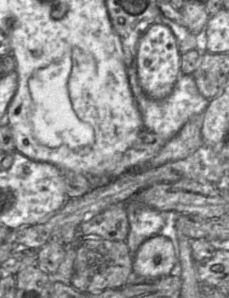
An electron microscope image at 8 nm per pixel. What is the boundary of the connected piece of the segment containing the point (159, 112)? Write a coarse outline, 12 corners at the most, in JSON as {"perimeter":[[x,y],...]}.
{"perimeter":[[135,61],[126,71],[144,129],[164,142],[209,100],[192,75],[180,74],[157,100],[139,86]]}

